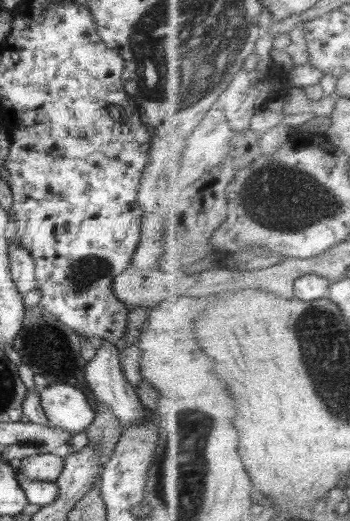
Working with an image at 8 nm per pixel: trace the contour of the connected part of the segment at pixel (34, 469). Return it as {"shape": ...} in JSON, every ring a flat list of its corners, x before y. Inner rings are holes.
{"shape":[[52,453,32,455,16,462,30,480,54,482,63,469,64,459]]}

